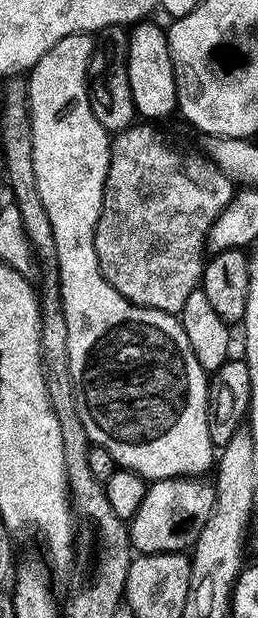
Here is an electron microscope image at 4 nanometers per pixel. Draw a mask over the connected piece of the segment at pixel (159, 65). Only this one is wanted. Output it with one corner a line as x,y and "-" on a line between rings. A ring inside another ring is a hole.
143,19
129,30
128,83
132,87
132,103
135,114
150,123
158,123
161,117
175,116
178,107
176,75
170,54
167,30
154,19

